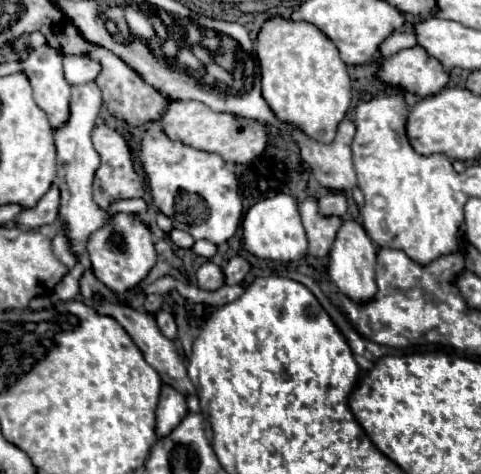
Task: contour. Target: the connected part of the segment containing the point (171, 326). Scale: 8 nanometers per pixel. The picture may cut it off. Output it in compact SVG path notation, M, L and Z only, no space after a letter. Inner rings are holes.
M161 310L161 312L155 314L155 320L157 320L161 332L163 332L167 338L173 340L173 338L177 336L177 324L175 324L175 316L173 316L173 312L169 312L169 310Z

